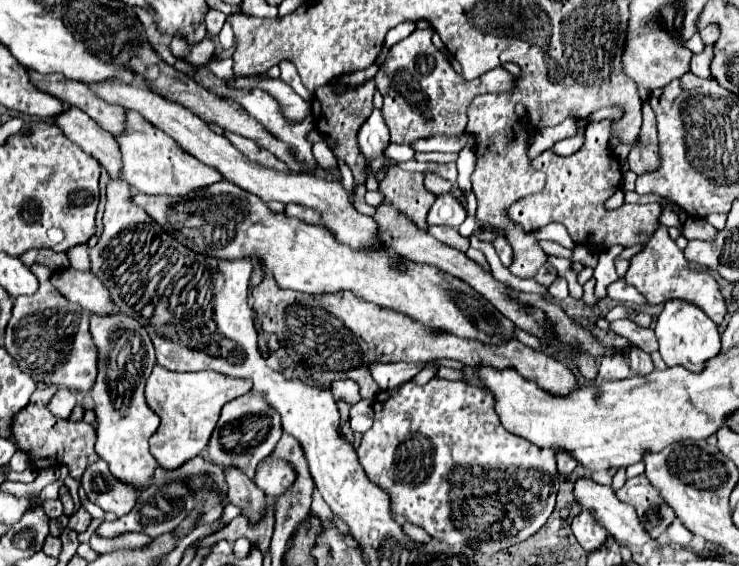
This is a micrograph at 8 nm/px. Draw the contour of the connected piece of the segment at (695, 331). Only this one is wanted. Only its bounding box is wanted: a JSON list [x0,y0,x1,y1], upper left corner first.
[655,300,721,372]

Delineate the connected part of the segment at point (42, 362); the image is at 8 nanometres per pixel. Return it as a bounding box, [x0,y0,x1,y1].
[3,264,97,396]

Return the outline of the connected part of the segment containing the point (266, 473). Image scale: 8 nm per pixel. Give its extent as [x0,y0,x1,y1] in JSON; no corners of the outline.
[255,460,295,498]

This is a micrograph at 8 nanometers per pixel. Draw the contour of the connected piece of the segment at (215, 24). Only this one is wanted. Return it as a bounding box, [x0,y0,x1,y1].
[205,10,225,36]

